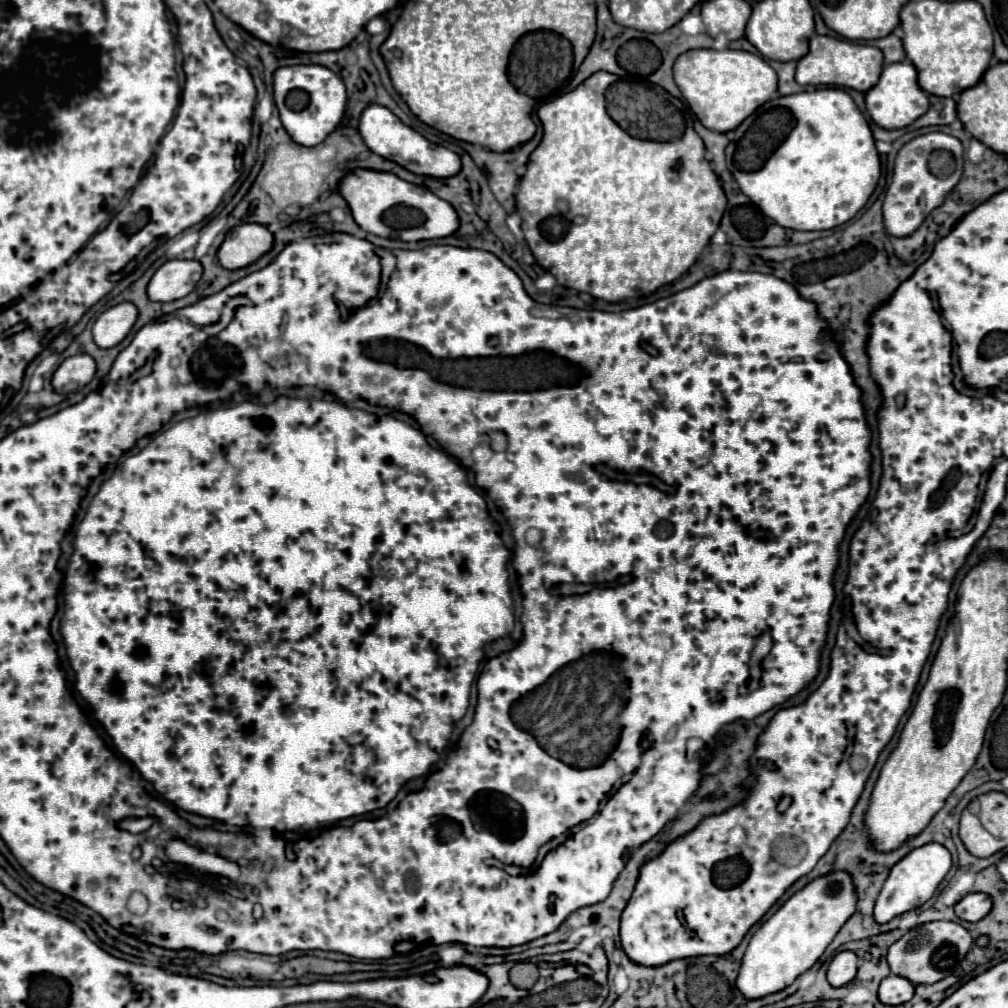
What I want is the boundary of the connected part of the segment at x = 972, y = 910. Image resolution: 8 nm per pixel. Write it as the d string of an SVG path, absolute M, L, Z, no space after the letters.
M966 894L956 906L956 916L966 922L978 922L990 912L990 896L986 894Z

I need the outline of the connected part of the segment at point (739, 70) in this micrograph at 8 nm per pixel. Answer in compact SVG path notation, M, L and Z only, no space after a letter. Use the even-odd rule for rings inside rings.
M688 50L674 64L674 80L702 126L716 132L736 130L778 88L772 66L744 50Z

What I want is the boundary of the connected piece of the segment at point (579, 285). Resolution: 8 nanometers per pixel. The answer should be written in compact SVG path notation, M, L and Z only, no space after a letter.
M610 72L592 74L572 92L540 106L538 118L544 136L530 154L528 170L516 194L516 210L524 220L522 232L538 264L562 286L606 302L652 294L660 286L680 278L702 254L726 210L724 190L704 158L704 142L694 128L686 128L684 136L676 142L652 142L628 136L630 130L638 130L638 134L654 130L658 138L678 138L684 122L678 102L664 88L644 78L632 86L616 80L618 76Z

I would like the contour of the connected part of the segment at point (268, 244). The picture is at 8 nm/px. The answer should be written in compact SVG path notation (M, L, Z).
M240 224L232 228L218 248L218 262L228 270L244 268L256 262L272 248L272 234L262 224Z

